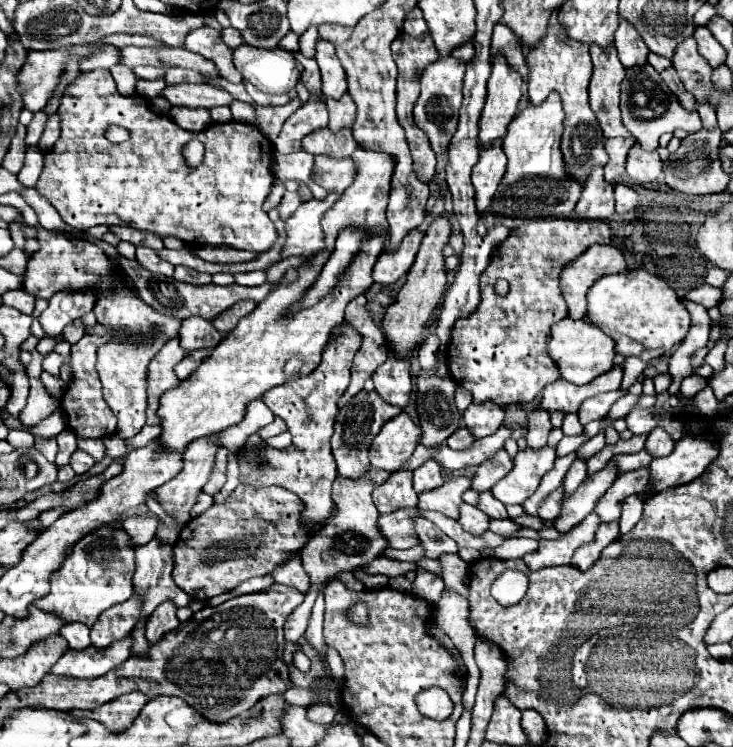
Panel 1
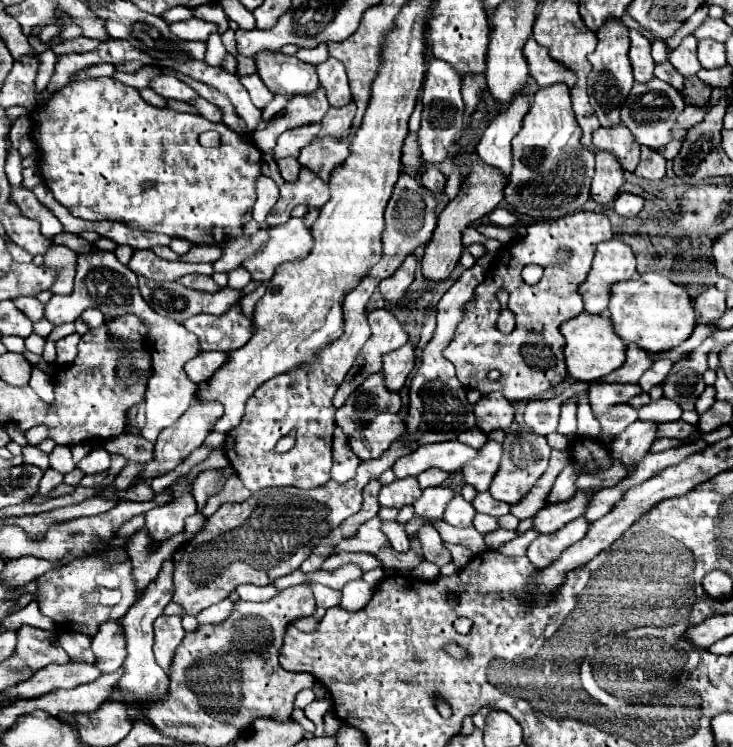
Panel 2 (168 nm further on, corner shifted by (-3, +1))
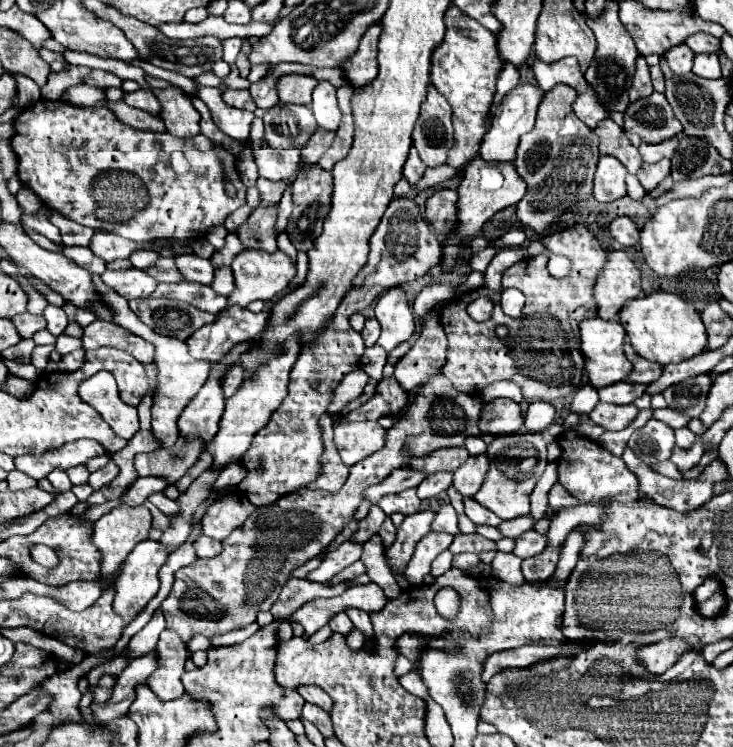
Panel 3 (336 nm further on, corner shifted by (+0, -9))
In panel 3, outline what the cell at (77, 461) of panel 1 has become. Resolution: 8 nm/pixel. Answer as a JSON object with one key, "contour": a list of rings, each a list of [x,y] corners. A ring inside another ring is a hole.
{"contour":[[[111,460],[105,468],[91,472],[91,476],[89,476],[89,484],[91,484],[91,488],[93,488],[93,490],[99,490],[99,488],[107,486],[107,484],[117,476],[117,472],[119,472],[119,468],[115,466],[113,460]]]}

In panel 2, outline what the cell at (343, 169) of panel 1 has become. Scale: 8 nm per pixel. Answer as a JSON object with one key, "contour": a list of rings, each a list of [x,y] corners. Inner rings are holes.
{"contour":[[[302,168],[298,174],[298,180],[294,184],[284,182],[280,186],[280,200],[266,216],[266,224],[270,228],[284,224],[290,218],[292,208],[298,204],[320,208],[326,202],[328,202],[328,186],[320,178],[312,176],[312,172]]]}

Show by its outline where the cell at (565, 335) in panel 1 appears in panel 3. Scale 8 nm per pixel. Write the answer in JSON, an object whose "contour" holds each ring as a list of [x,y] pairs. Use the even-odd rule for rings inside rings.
{"contour":[[[589,318],[581,322],[579,334],[581,334],[581,352],[585,358],[585,372],[593,388],[603,388],[603,386],[627,380],[633,366],[623,354],[625,330],[619,322],[607,322],[603,318]]]}

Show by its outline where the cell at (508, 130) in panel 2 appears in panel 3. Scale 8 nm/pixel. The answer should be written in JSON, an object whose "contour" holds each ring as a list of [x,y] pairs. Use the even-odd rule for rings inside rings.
{"contour":[[[519,84],[511,92],[507,92],[503,96],[501,104],[497,106],[497,110],[493,112],[491,126],[489,126],[487,134],[483,136],[483,142],[479,148],[479,158],[483,158],[485,162],[513,162],[519,138],[523,134],[527,134],[535,124],[535,114],[537,114],[541,96],[543,96],[543,92],[531,84]]]}

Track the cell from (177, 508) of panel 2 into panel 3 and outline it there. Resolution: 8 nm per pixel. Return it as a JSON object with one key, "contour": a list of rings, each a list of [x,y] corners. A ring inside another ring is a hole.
{"contour":[[[145,540],[145,542],[139,542],[135,550],[129,554],[129,558],[125,560],[123,574],[115,582],[115,604],[113,604],[117,614],[123,616],[125,624],[129,624],[129,620],[133,620],[135,614],[143,610],[147,602],[157,594],[159,590],[157,574],[161,566],[167,562],[167,558],[169,558],[169,546],[165,546],[161,540]]]}

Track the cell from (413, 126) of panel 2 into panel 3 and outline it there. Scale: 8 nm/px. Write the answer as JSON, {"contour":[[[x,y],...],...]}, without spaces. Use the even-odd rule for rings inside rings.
{"contour":[[[411,147],[407,162],[403,166],[403,177],[407,178],[411,184],[417,184],[423,178],[423,172],[425,172],[425,164],[421,162],[417,150]]]}

